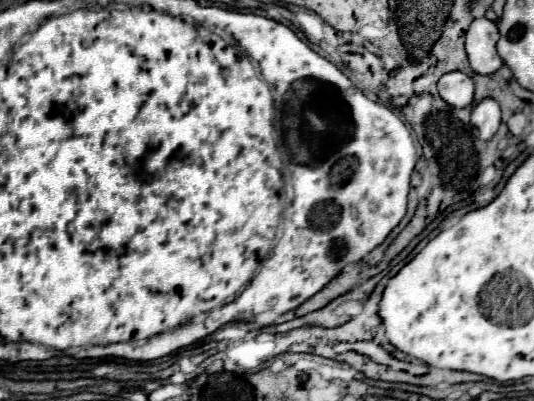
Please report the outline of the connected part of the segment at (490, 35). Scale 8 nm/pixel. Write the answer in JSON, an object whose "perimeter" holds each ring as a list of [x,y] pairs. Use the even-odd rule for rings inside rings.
{"perimeter":[[[477,18],[467,30],[465,50],[469,56],[469,64],[477,74],[493,74],[503,66],[495,44],[499,40],[497,24],[487,18]]]}

